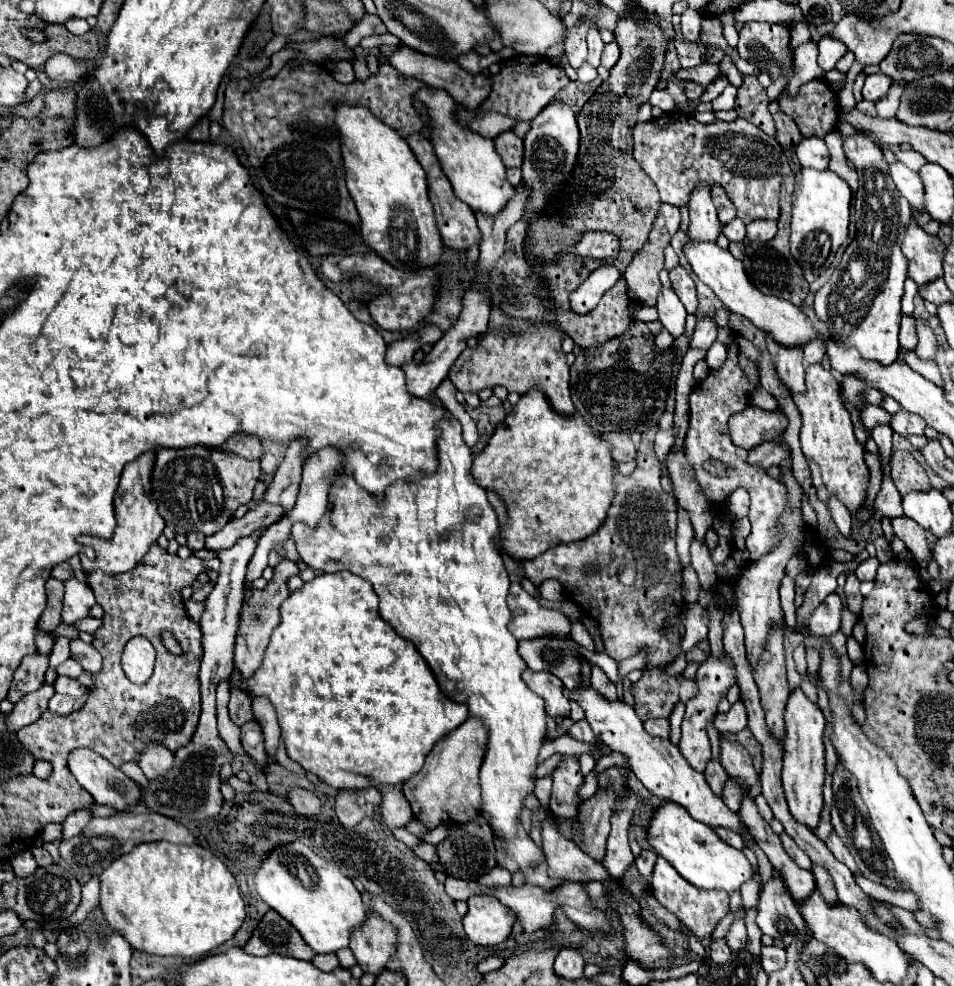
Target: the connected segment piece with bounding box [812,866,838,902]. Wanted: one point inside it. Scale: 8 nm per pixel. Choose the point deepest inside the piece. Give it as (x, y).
(824, 884)

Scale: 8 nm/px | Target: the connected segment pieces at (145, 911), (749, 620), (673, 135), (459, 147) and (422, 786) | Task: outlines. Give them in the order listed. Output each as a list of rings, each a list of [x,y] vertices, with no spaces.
[[[148,842],[148,844],[140,844],[136,846],[132,852],[116,858],[102,874],[100,874],[100,908],[108,920],[108,924],[120,932],[124,936],[124,940],[142,952],[148,954],[156,954],[156,956],[202,956],[206,952],[210,952],[212,948],[224,944],[226,940],[230,940],[236,930],[240,928],[240,924],[244,922],[244,902],[238,890],[238,884],[234,880],[234,876],[230,874],[230,870],[224,866],[224,862],[220,858],[216,858],[210,850],[202,848],[200,844],[192,844],[192,846],[176,846],[172,842]]]
[[[784,460],[780,464],[780,482],[786,486],[786,492],[788,492],[788,508],[782,512],[780,516],[780,526],[784,528],[782,530],[782,538],[780,542],[762,558],[758,560],[752,560],[750,566],[740,574],[738,578],[738,584],[734,586],[736,590],[736,610],[740,612],[740,620],[744,624],[744,632],[746,632],[746,650],[748,650],[748,662],[750,666],[756,664],[758,656],[762,654],[764,650],[764,642],[768,638],[768,632],[772,630],[772,622],[774,620],[782,620],[784,614],[782,614],[782,608],[780,608],[780,598],[778,598],[778,588],[780,588],[780,582],[784,578],[784,570],[786,570],[786,564],[788,560],[800,552],[802,544],[804,544],[804,530],[806,530],[806,524],[804,524],[804,518],[802,518],[802,486],[796,482],[794,474],[792,474],[792,462]]]
[[[666,112],[660,118],[634,126],[632,156],[656,184],[666,204],[676,208],[688,206],[694,186],[706,182],[708,186],[718,184],[726,190],[744,224],[754,220],[778,220],[780,182],[790,174],[790,166],[780,144],[744,118],[700,124],[690,114]]]
[[[424,86],[414,94],[414,98],[422,102],[422,106],[428,110],[428,120],[432,128],[430,140],[440,168],[454,188],[454,194],[460,196],[460,200],[466,202],[474,212],[498,214],[512,198],[514,186],[506,180],[506,168],[496,154],[492,140],[484,140],[482,136],[476,136],[456,122],[456,102],[452,100],[452,96],[448,96],[448,92]]]
[[[470,716],[460,728],[456,728],[454,732],[450,732],[450,736],[440,740],[432,748],[422,770],[402,784],[402,792],[412,806],[414,818],[420,820],[428,830],[440,824],[464,824],[480,814],[482,798],[478,770],[484,760],[486,744],[488,734],[484,724],[476,716]]]

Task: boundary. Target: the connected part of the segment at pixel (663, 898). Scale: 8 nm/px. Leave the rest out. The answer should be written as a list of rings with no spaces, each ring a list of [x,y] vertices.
[[[658,858],[652,874],[652,894],[654,898],[668,910],[672,912],[694,936],[698,938],[710,938],[716,924],[728,914],[728,892],[724,890],[700,890],[686,882],[666,860]]]

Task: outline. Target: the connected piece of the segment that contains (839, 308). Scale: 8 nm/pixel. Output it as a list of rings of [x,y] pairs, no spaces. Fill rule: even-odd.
[[[840,134],[846,156],[854,162],[860,188],[854,198],[856,238],[842,256],[838,270],[820,288],[820,304],[814,304],[816,316],[826,322],[830,336],[838,344],[848,344],[860,350],[866,360],[892,364],[898,358],[898,328],[900,328],[900,300],[904,294],[904,280],[908,278],[908,260],[900,244],[906,226],[912,220],[910,204],[890,184],[888,162],[882,148],[866,134]],[[852,260],[862,260],[866,266],[866,280],[856,284],[850,278],[848,266]]]

